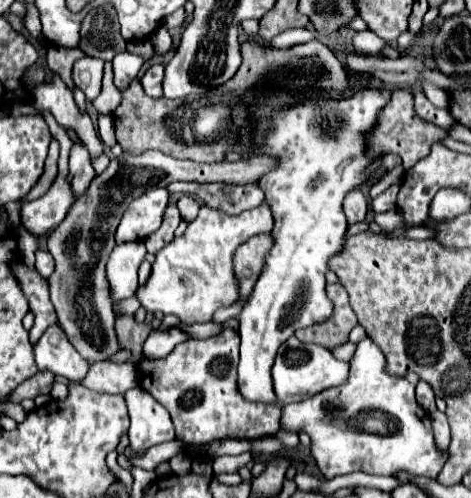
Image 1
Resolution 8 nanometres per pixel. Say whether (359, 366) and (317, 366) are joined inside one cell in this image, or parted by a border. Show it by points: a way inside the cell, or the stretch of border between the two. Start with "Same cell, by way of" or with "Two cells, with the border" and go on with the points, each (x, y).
Two cells, with the border (285, 406), (290, 403), (305, 401), (326, 389), (345, 385), (345, 382), (349, 379), (349, 363)

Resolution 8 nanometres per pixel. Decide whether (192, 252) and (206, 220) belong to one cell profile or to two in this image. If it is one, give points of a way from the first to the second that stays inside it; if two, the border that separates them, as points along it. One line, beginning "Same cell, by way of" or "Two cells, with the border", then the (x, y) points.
Same cell, by way of (204, 238)

